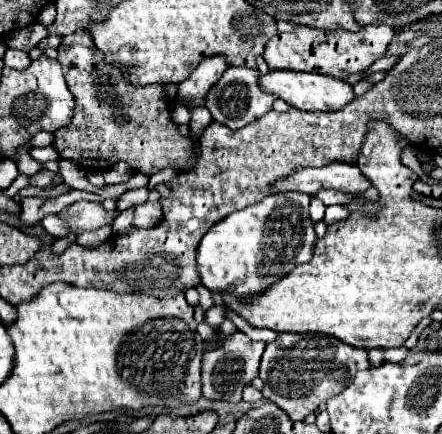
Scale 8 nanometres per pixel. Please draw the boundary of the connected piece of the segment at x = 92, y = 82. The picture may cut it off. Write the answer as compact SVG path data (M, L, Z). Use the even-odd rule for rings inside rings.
M74 32L66 36L58 48L58 60L62 64L68 88L76 98L72 122L56 130L54 134L54 148L58 150L62 160L72 160L84 170L96 172L104 172L116 162L126 162L134 172L142 172L148 176L164 168L174 168L176 172L190 172L196 166L194 142L180 136L178 126L172 122L170 104L164 100L164 86L130 86L116 66L104 64L104 58L100 56L100 50L94 46L94 40L92 36L88 36L88 32Z

